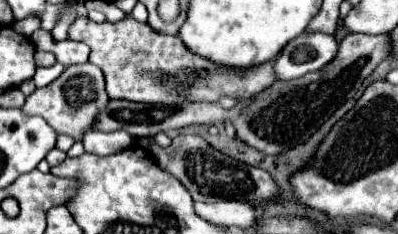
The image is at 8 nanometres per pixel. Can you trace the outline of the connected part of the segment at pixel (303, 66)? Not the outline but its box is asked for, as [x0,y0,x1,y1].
[277,35,339,79]

